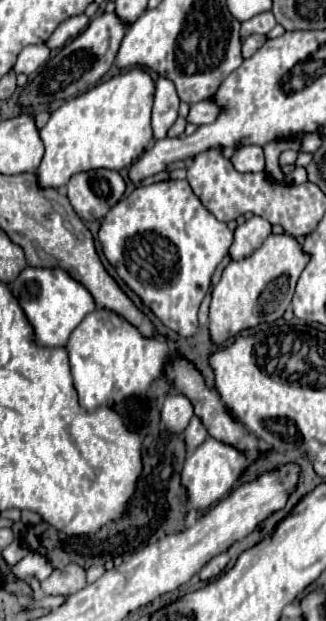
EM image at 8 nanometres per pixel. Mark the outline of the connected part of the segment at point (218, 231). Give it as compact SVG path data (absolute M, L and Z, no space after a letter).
M165 180L135 188L129 196L119 200L119 204L115 204L115 208L111 208L111 212L107 212L101 220L99 242L105 258L117 270L117 276L143 300L143 304L167 328L175 330L183 338L189 338L197 332L197 312L201 300L211 286L211 276L217 264L225 258L225 254L229 254L233 232L225 222L219 222L207 208L203 208L203 202L195 196L187 180Z

